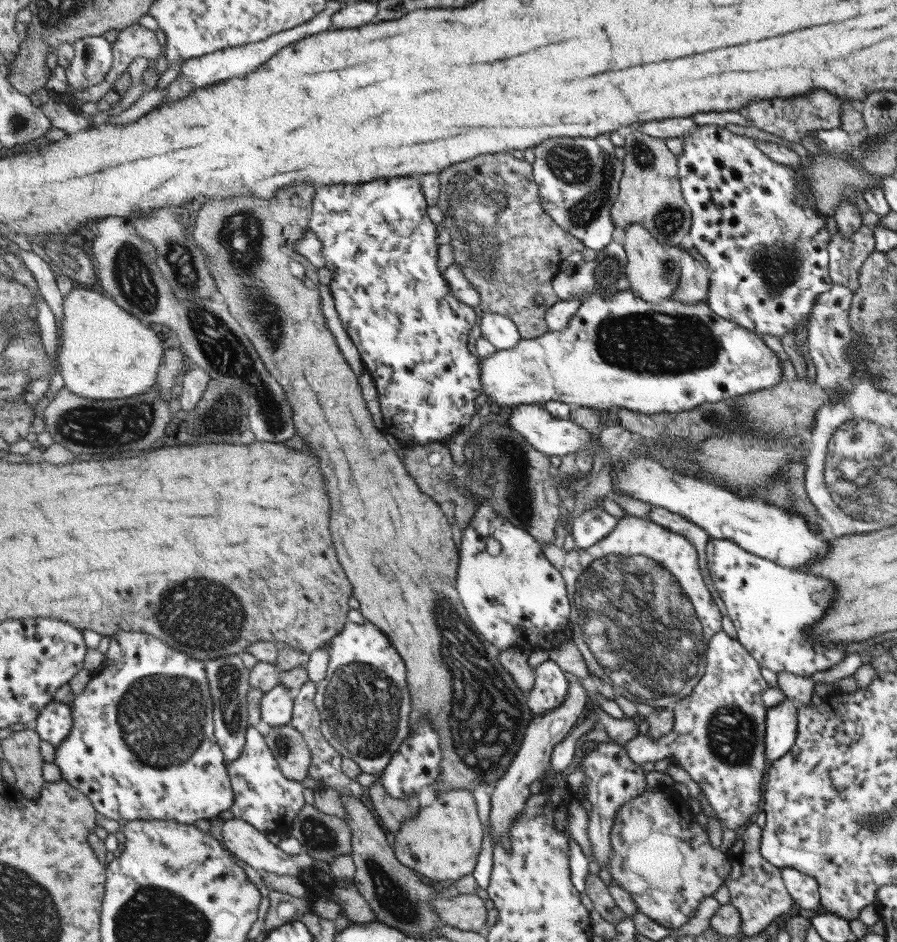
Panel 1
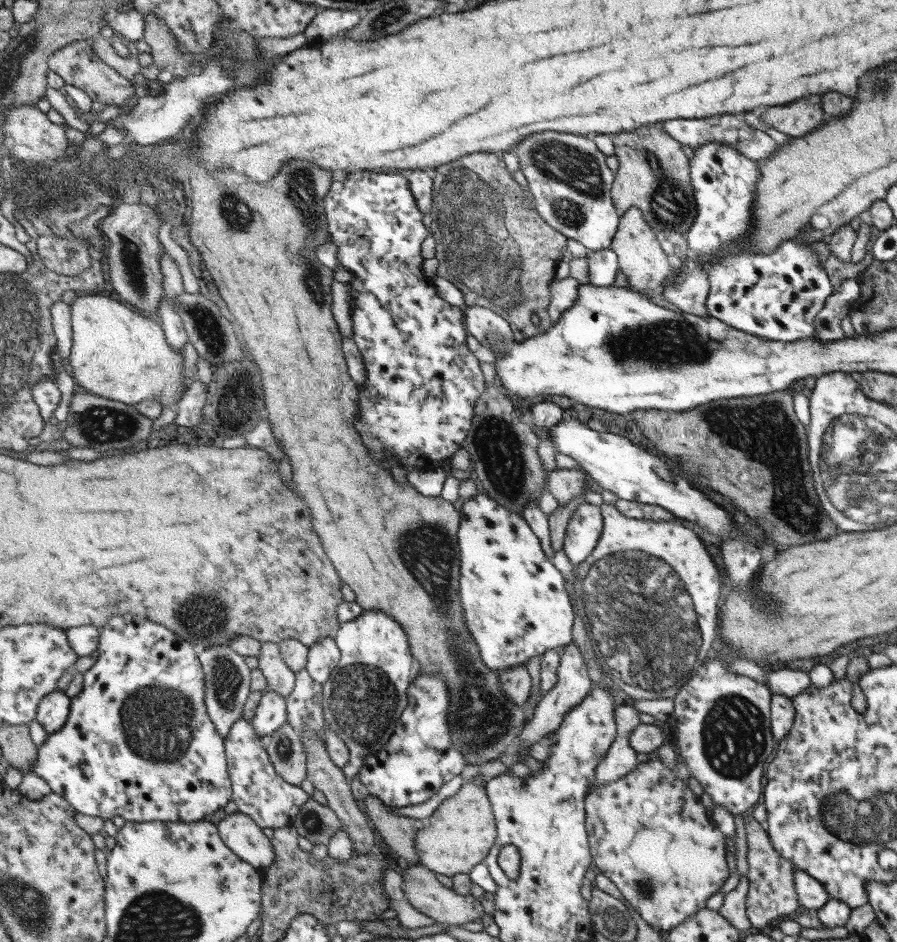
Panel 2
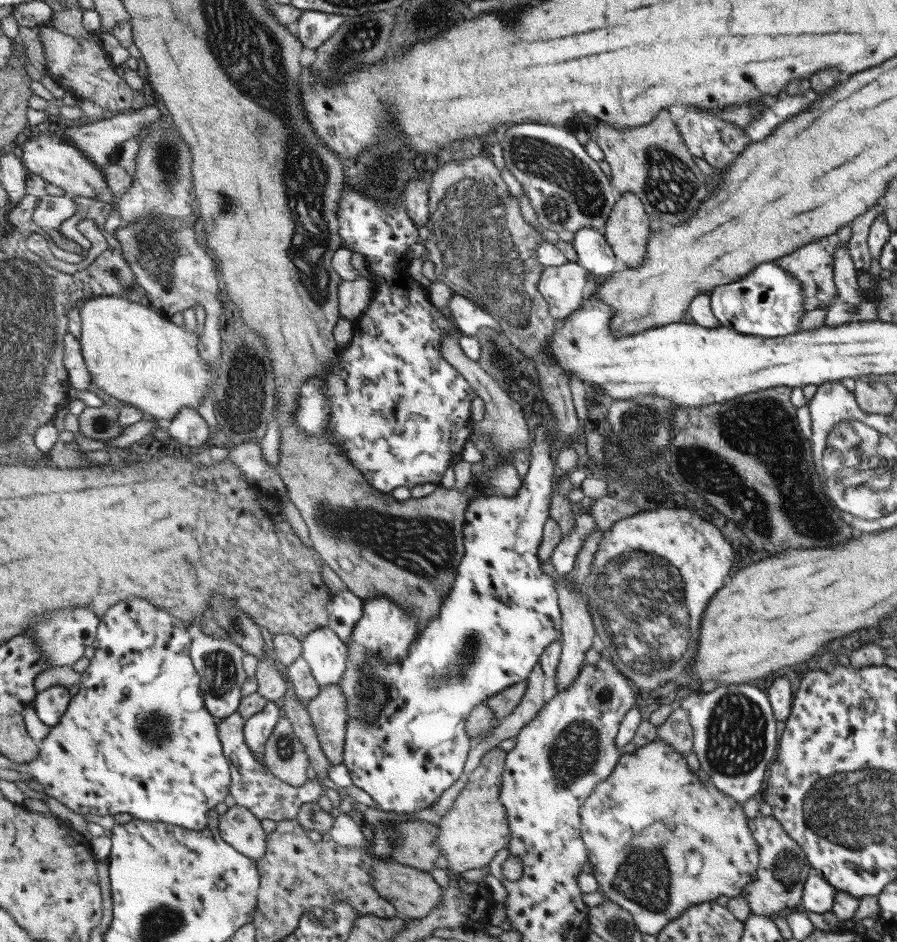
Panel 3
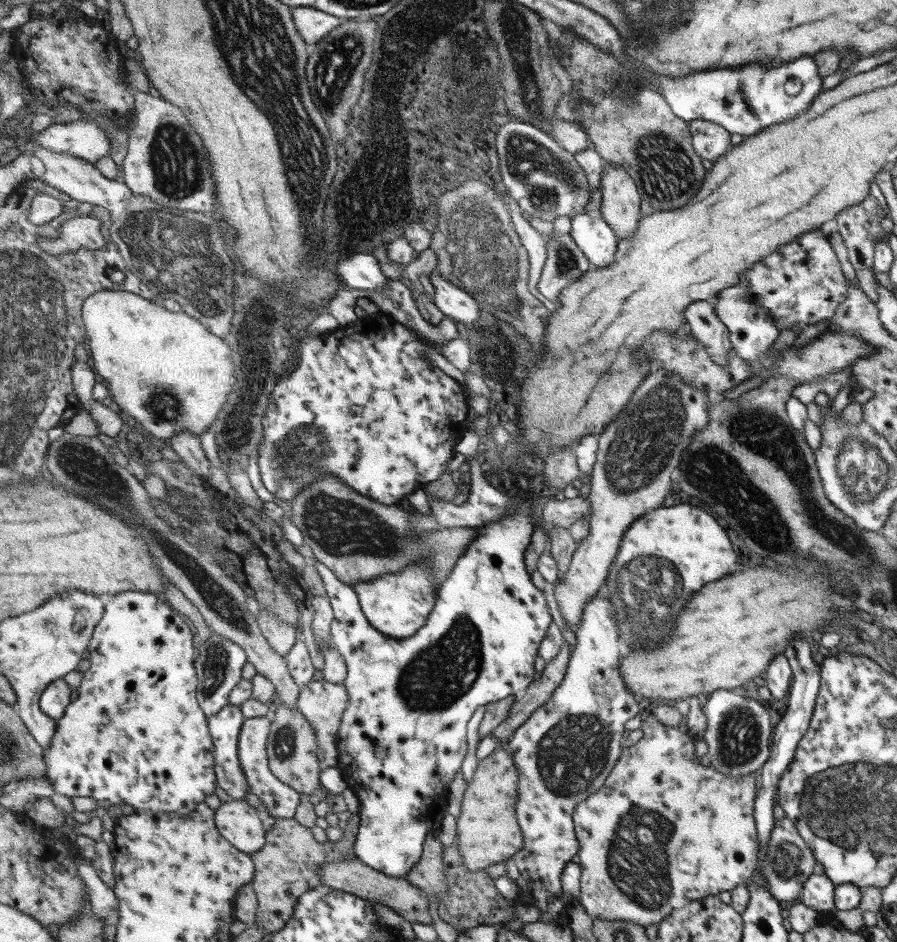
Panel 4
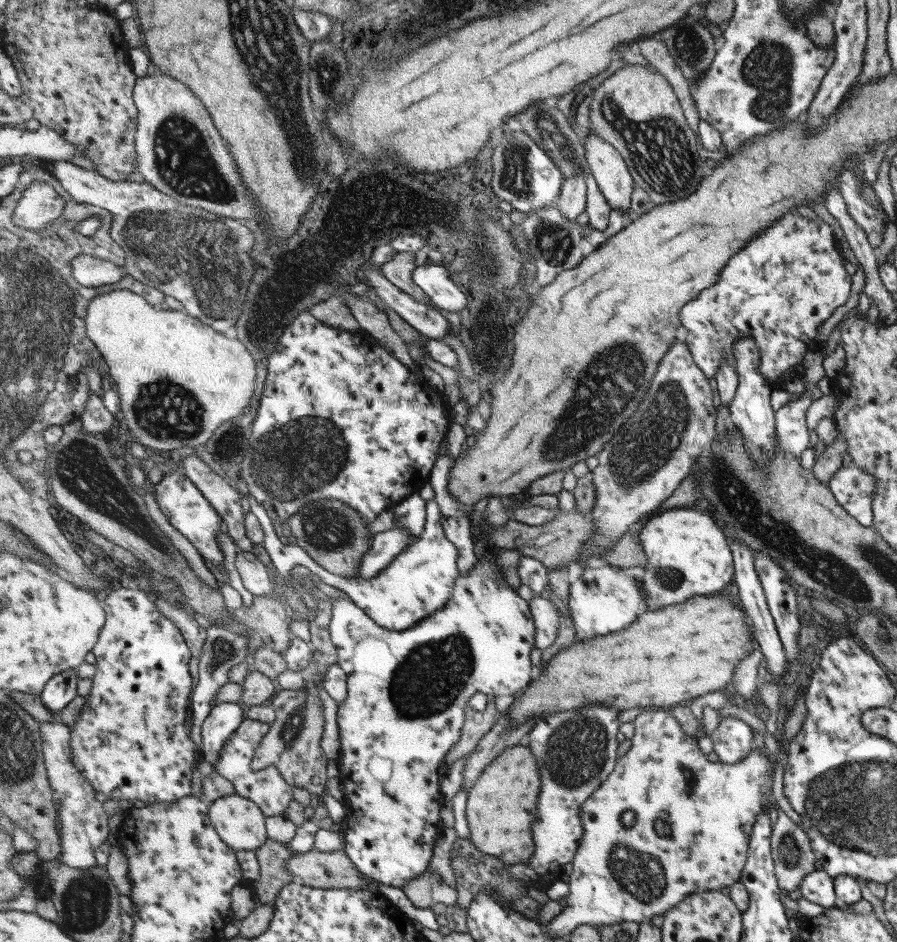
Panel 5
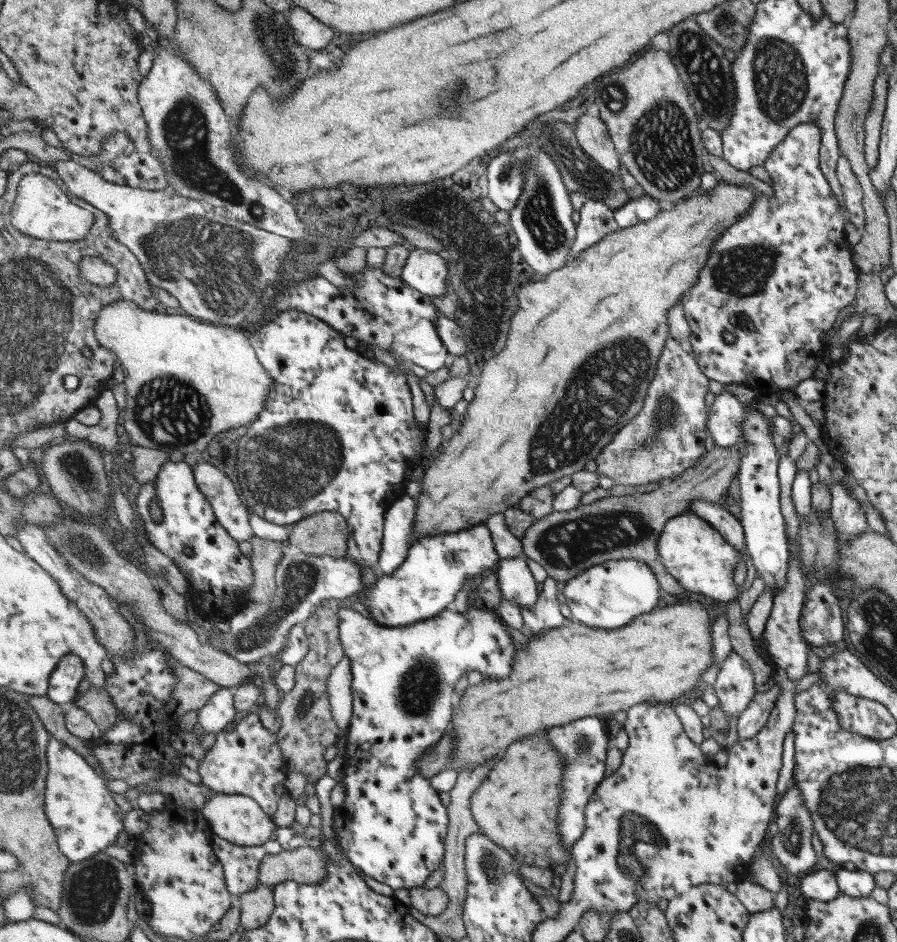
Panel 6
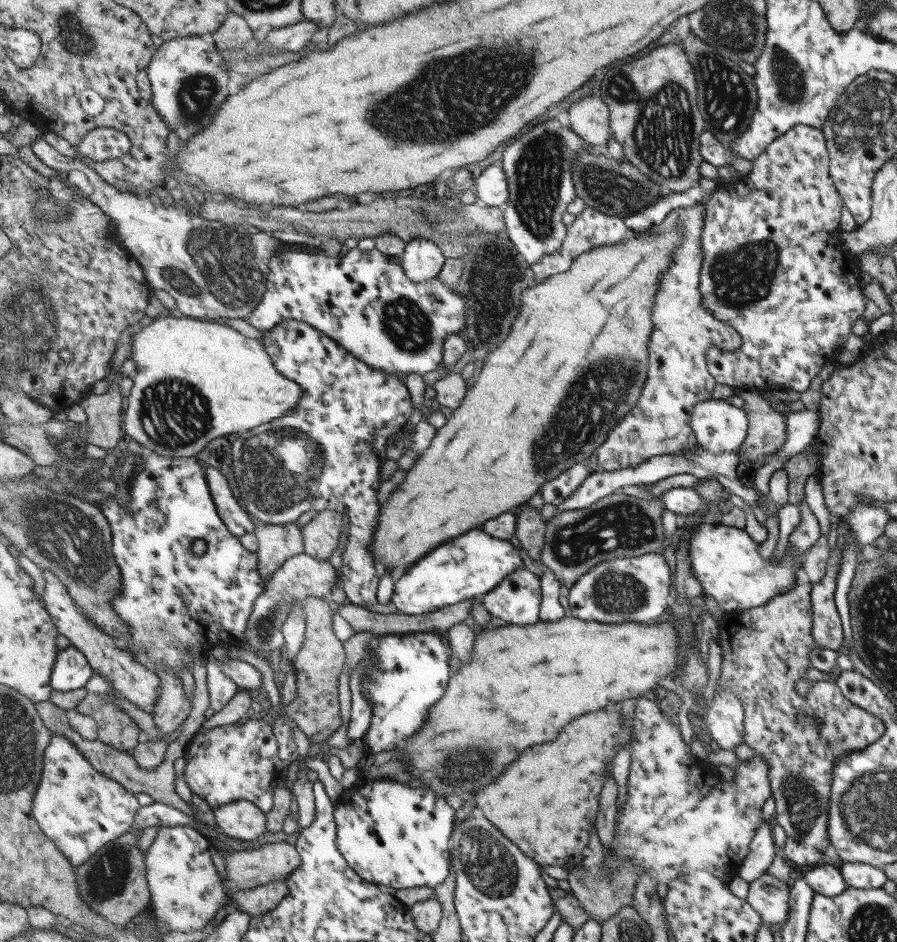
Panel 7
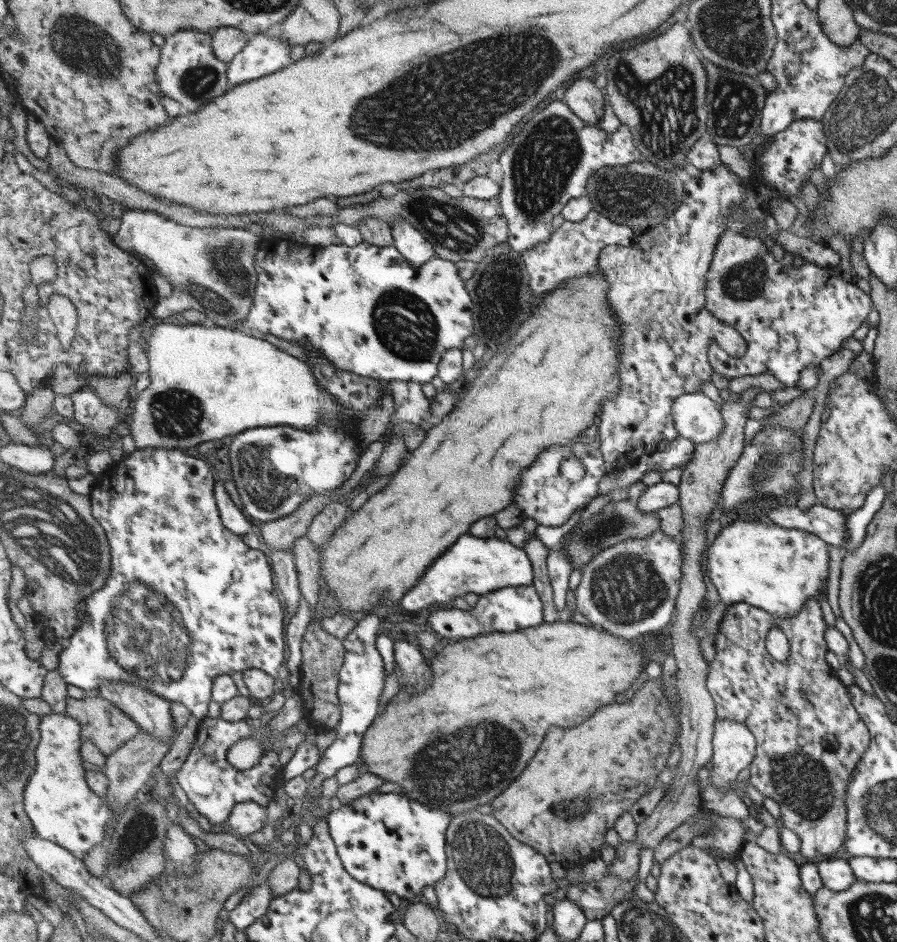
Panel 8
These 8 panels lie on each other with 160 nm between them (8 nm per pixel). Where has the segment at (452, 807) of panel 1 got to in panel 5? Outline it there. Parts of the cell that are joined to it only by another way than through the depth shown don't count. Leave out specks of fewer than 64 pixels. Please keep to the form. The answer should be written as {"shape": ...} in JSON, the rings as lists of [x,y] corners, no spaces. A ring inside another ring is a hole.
{"shape":[[[529,746],[507,747],[495,757],[472,786],[465,810],[471,832],[469,839],[475,848],[509,865],[529,865],[536,847],[532,824],[539,811],[542,790],[542,775]]]}

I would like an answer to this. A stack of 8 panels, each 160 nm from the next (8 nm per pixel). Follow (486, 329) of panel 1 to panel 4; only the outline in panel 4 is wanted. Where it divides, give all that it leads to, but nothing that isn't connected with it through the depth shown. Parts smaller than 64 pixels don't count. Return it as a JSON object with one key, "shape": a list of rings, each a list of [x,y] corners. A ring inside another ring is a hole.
{"shape":[[[437,270],[428,276],[435,288],[434,301],[446,317],[465,326],[473,325],[477,319],[481,319],[482,308],[473,295],[441,277]]]}

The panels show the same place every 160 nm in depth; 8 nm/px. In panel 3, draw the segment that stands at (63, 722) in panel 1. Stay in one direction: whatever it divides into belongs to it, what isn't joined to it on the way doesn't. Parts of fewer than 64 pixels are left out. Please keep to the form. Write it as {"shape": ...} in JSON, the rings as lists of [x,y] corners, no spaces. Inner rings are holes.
{"shape":[[[55,686],[39,692],[34,701],[35,710],[39,718],[53,728],[62,721],[73,698],[67,687]]]}

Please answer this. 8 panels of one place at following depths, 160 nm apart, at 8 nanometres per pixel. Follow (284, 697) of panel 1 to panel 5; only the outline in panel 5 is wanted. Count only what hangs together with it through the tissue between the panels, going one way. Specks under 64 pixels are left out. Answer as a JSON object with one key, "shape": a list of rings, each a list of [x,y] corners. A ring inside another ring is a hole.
{"shape":[[[247,718],[241,727],[229,737],[221,753],[219,762],[214,767],[214,774],[228,778],[234,785],[237,794],[257,803],[266,816],[283,816],[293,802],[293,787],[289,786],[286,777],[277,766],[268,766],[263,770],[253,770],[253,760],[257,756],[258,746],[270,733],[271,725],[267,722]]]}

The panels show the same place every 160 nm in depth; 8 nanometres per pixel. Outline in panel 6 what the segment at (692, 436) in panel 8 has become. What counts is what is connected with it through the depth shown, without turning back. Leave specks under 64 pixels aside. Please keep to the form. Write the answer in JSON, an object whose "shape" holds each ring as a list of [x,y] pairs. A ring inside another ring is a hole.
{"shape":[[[727,386],[715,392],[715,398],[706,414],[706,430],[714,444],[731,447],[741,440],[742,405]]]}

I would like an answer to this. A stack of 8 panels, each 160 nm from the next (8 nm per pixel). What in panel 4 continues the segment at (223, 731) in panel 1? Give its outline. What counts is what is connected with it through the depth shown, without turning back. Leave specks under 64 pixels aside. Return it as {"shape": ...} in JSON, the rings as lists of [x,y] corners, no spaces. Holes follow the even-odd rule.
{"shape":[[[217,633],[205,640],[196,653],[195,667],[200,680],[197,690],[199,706],[208,716],[217,714],[229,706],[229,695],[243,678],[243,668],[247,664],[247,654],[237,643]]]}

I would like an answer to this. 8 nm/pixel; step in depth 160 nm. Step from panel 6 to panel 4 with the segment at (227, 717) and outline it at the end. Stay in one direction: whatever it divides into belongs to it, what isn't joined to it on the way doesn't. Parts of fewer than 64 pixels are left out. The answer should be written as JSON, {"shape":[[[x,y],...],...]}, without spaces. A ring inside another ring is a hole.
{"shape":[[[229,704],[208,719],[211,738],[216,748],[214,753],[218,786],[224,789],[230,798],[244,800],[245,795],[251,794],[251,787],[241,764],[238,746],[247,718],[240,706]]]}

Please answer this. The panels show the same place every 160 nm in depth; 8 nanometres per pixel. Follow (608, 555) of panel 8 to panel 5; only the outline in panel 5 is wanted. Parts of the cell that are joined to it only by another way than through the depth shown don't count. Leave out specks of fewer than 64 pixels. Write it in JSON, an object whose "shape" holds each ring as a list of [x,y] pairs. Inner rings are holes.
{"shape":[[[605,565],[589,568],[570,585],[570,609],[578,640],[590,640],[626,629],[646,608],[635,574],[627,568]]]}

